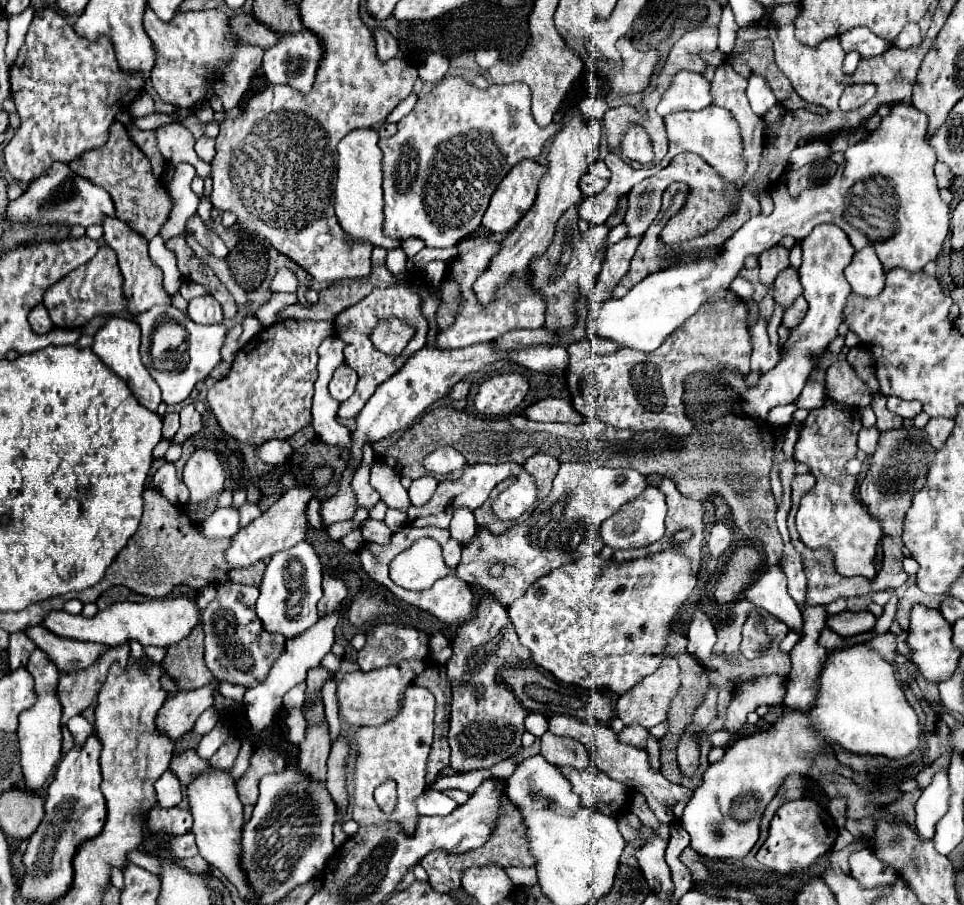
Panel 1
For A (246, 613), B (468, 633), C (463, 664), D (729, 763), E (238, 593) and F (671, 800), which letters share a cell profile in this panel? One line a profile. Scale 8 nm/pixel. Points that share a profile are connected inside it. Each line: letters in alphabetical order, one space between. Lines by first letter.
A E
B C
D
F

